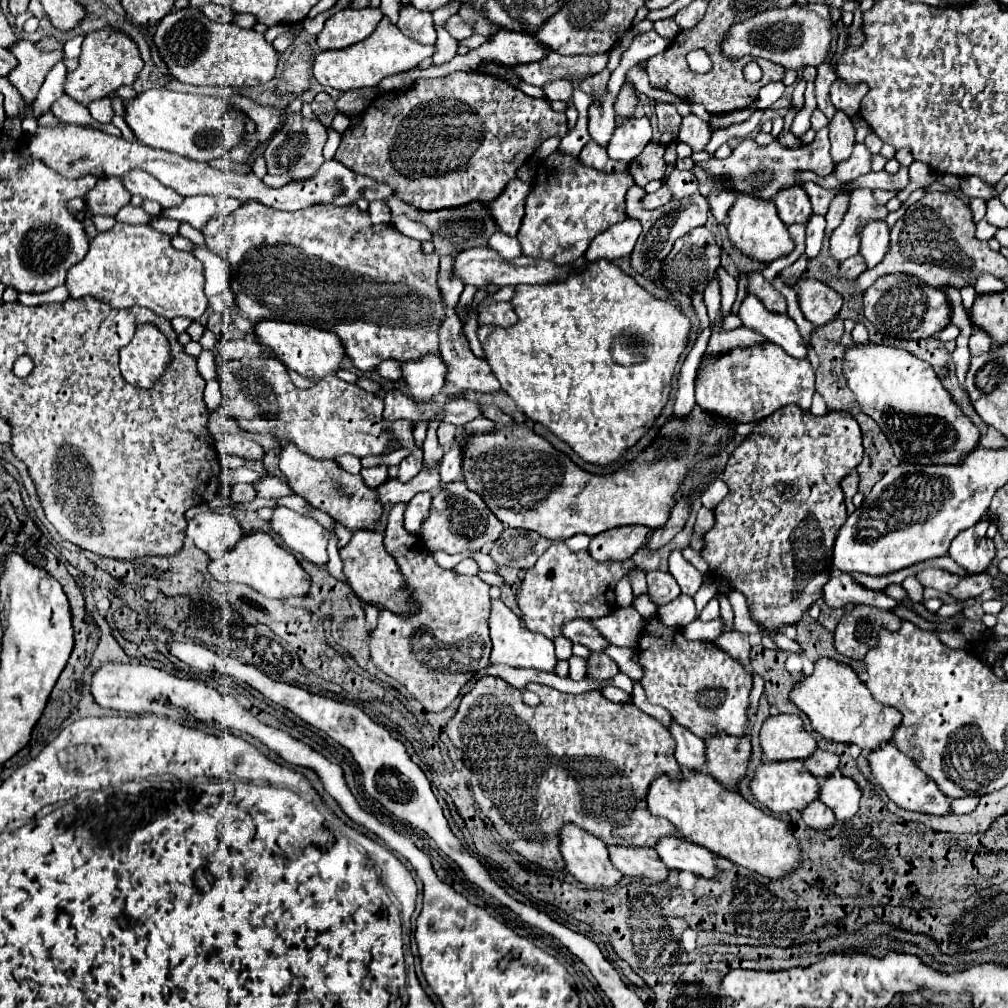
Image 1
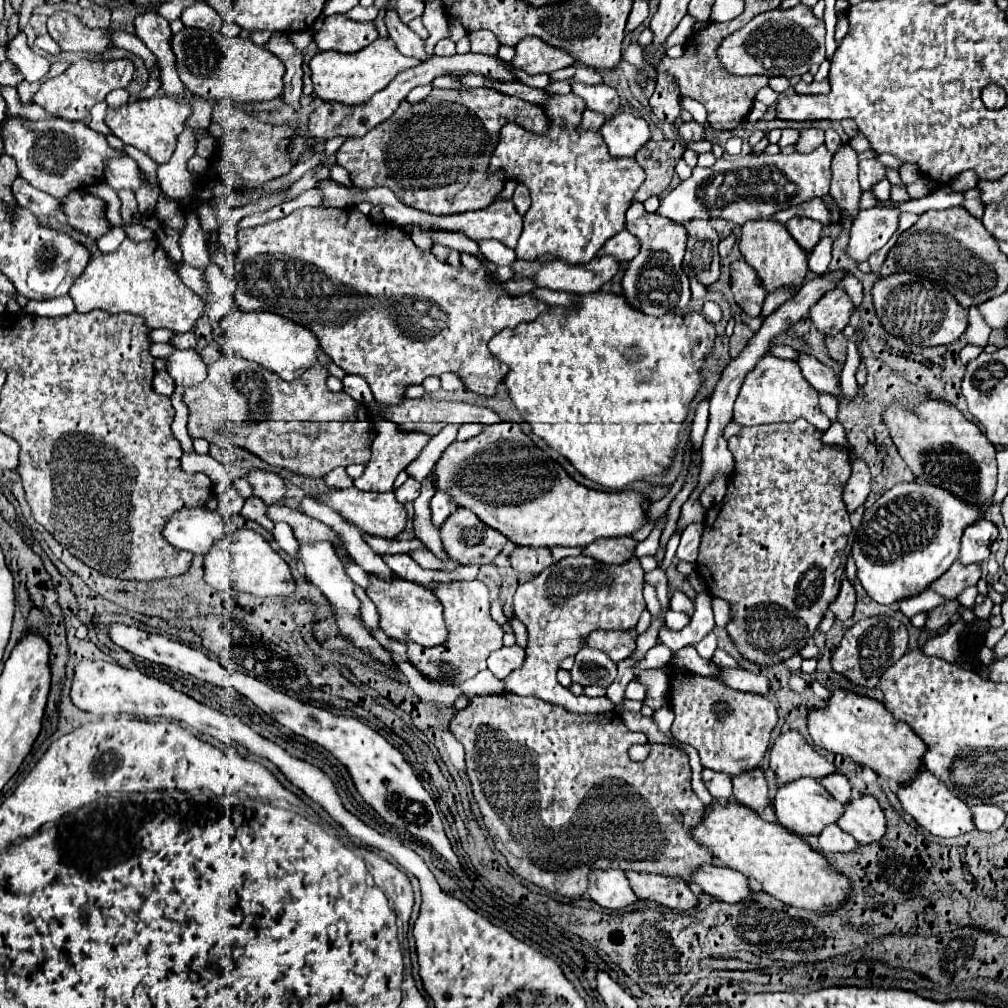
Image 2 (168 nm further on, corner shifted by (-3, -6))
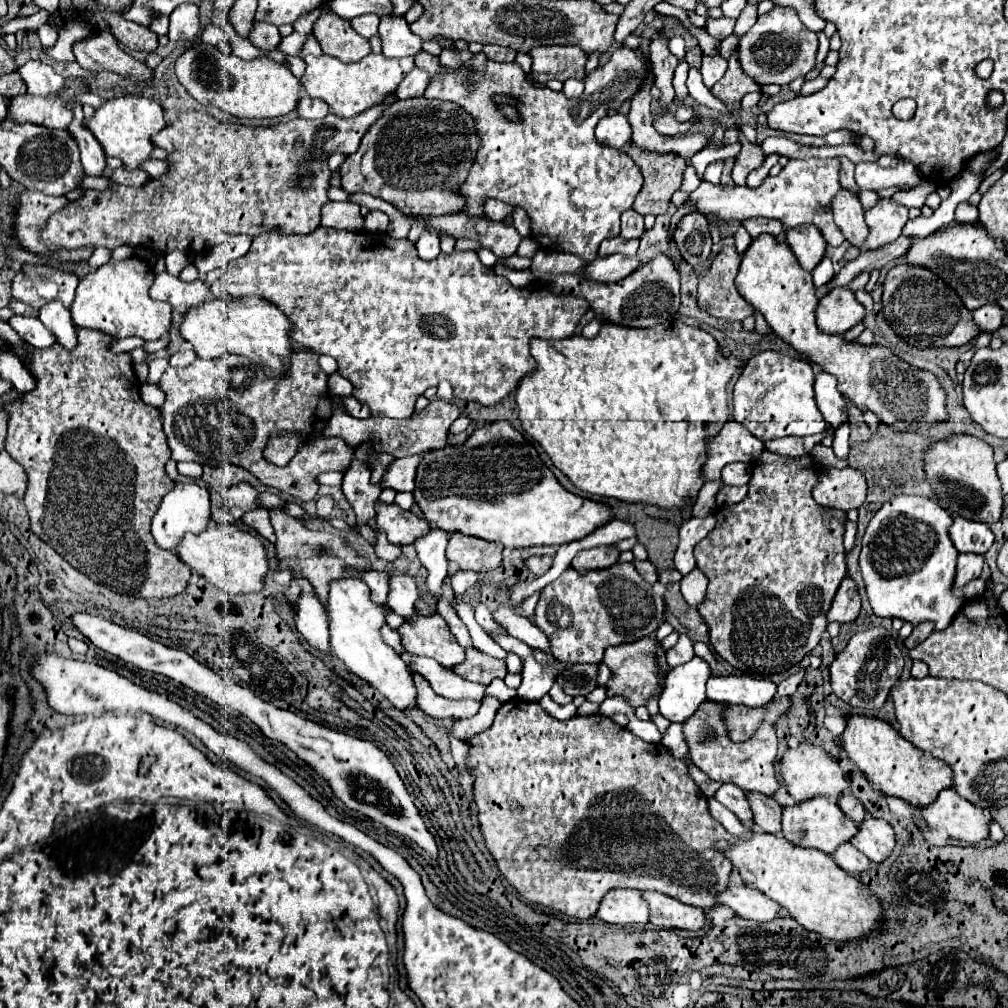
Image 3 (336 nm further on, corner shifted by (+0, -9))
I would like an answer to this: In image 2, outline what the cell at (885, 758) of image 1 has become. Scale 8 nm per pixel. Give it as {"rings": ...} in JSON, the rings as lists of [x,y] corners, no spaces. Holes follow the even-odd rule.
{"rings":[[[922,769],[910,785],[902,785],[898,789],[898,799],[902,803],[902,809],[906,813],[910,813],[916,819],[916,823],[920,827],[924,827],[926,831],[930,831],[932,835],[958,837],[958,835],[970,833],[974,829],[974,819],[972,819],[970,807],[962,799],[952,795],[952,791],[926,769]]]}

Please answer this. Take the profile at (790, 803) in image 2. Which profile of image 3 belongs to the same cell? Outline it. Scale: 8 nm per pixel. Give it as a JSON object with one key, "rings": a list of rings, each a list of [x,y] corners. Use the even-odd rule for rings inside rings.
{"rings":[[[815,796],[815,798],[803,800],[793,806],[785,806],[781,824],[783,824],[781,832],[789,842],[793,842],[801,848],[817,848],[827,854],[833,854],[839,844],[849,842],[851,836],[855,836],[855,832],[857,832],[855,822],[851,818],[847,818],[841,812],[841,808],[825,796]]]}

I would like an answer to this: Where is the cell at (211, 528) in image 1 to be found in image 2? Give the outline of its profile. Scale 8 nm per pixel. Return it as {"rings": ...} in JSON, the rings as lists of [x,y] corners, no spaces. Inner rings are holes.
{"rings":[[[182,507],[164,527],[164,539],[176,549],[204,555],[214,541],[226,535],[224,519],[218,511],[204,507]]]}

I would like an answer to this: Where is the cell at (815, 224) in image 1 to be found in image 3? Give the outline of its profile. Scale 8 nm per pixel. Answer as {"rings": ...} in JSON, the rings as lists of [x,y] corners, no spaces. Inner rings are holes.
{"rings":[[[825,256],[825,258],[815,266],[815,270],[813,270],[813,284],[815,284],[817,288],[823,288],[823,286],[827,284],[827,280],[831,280],[833,274],[835,274],[835,272],[833,272],[831,260],[829,260],[829,256]]]}

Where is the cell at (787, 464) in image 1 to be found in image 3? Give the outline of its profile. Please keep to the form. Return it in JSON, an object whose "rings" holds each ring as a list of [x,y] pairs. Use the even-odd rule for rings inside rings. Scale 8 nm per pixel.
{"rings":[[[763,448],[763,454],[757,458],[755,466],[753,466],[753,474],[749,480],[749,490],[747,496],[731,506],[721,506],[715,516],[717,516],[717,526],[707,534],[705,540],[701,540],[695,546],[695,560],[697,560],[697,568],[709,578],[709,586],[707,586],[707,596],[705,600],[699,604],[699,612],[701,616],[707,620],[709,626],[709,636],[711,636],[711,644],[715,648],[715,652],[725,658],[733,668],[751,674],[751,676],[769,676],[769,674],[779,674],[785,672],[787,668],[791,668],[793,664],[797,664],[803,656],[811,654],[811,650],[819,644],[819,640],[825,634],[825,626],[827,626],[827,610],[831,606],[831,600],[841,584],[841,580],[847,576],[847,564],[845,564],[845,550],[843,550],[843,534],[845,534],[845,522],[847,522],[847,514],[843,510],[835,510],[835,508],[823,508],[819,506],[811,492],[819,482],[819,464],[815,464],[811,460],[809,454],[803,456],[781,456],[775,452],[769,452],[767,448]]]}

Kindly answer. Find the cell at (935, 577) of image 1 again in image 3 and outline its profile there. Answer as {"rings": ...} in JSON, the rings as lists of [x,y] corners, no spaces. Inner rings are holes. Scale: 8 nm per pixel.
{"rings":[[[959,554],[957,558],[957,576],[955,576],[955,584],[953,584],[953,590],[955,594],[961,594],[963,588],[981,576],[981,570],[983,570],[983,564],[985,564],[985,558],[983,556],[971,556],[971,554]]]}

